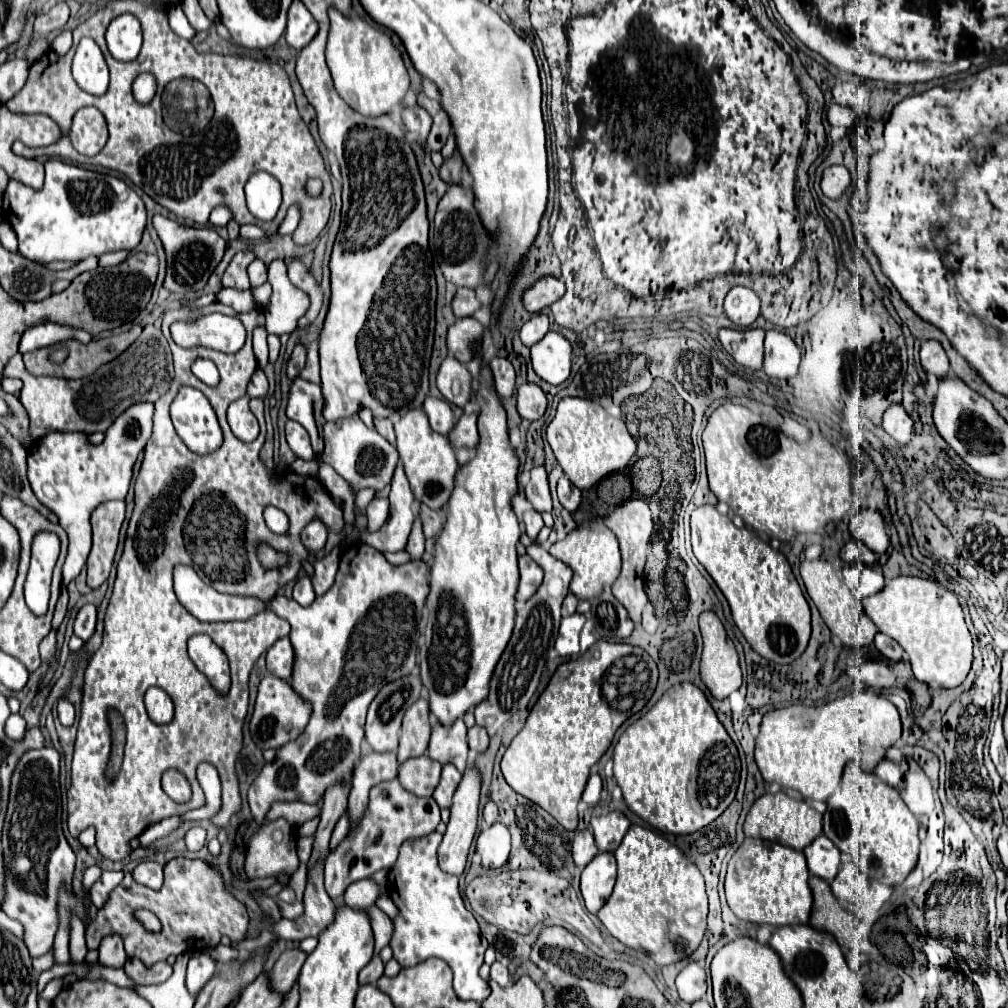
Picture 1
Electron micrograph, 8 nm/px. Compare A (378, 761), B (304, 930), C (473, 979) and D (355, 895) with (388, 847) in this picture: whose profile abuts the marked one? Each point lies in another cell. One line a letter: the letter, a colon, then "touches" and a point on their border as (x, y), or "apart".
A: touches (369, 801)
B: touches (324, 886)
C: touches (405, 841)
D: touches (351, 883)

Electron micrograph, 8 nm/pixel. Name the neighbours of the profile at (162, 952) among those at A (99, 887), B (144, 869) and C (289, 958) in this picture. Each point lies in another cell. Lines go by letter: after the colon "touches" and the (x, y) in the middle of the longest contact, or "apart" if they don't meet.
A: touches (112, 890)
B: touches (147, 885)
C: apart

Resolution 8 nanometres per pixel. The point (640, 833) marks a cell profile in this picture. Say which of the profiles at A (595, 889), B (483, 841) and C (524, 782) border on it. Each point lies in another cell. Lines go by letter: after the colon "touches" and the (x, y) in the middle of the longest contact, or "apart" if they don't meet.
A: touches (614, 882)
B: apart
C: apart

